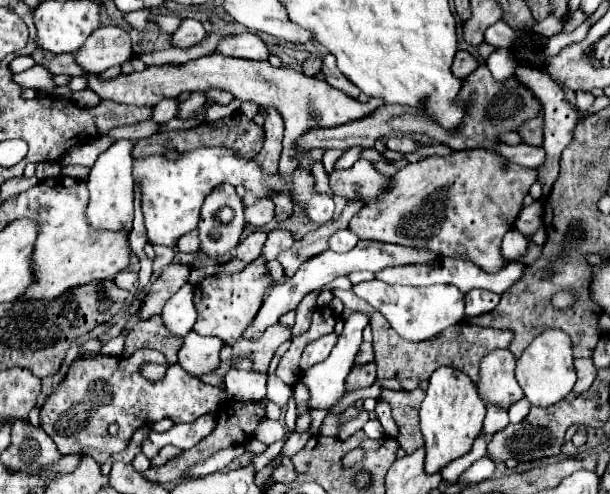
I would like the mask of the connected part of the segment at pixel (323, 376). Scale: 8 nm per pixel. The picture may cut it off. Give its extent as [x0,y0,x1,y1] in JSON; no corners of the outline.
[300,313,370,409]

